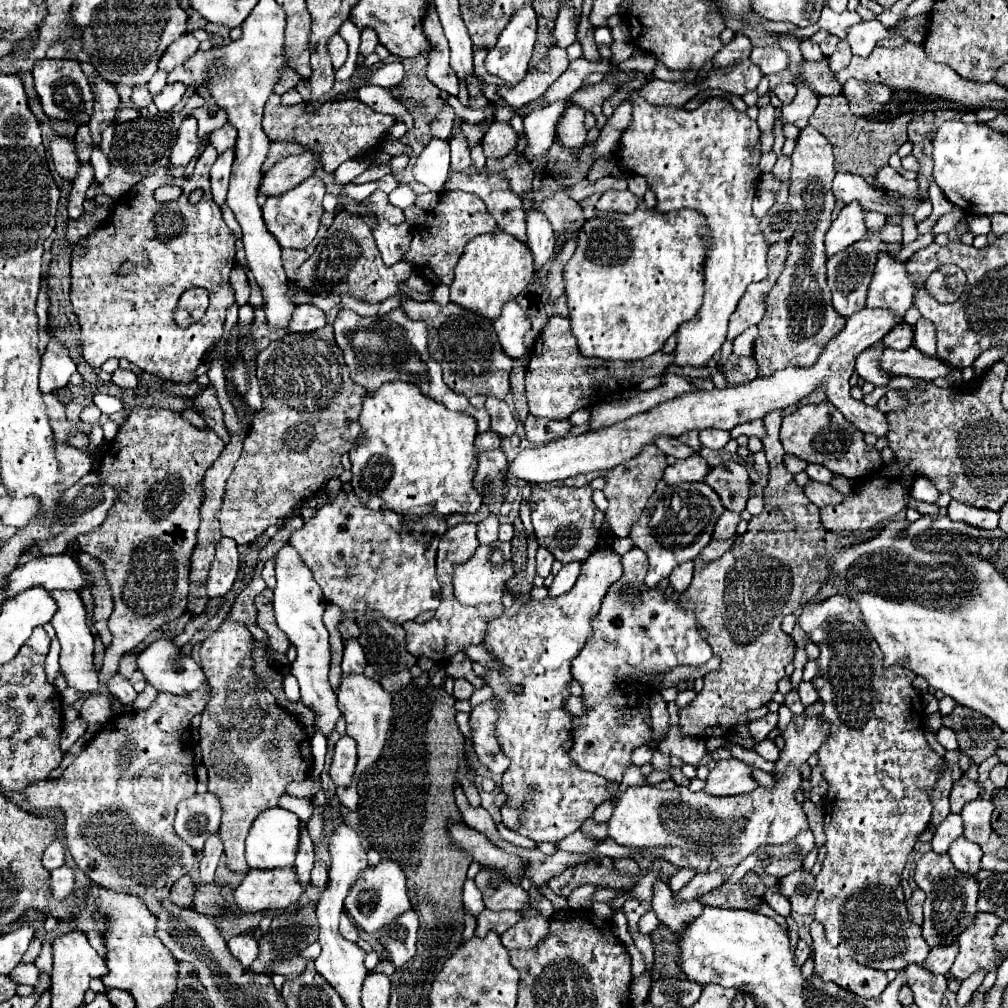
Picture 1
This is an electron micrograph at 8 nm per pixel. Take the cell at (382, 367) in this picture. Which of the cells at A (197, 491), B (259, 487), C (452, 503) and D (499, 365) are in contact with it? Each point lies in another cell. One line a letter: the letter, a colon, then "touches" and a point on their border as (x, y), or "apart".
A: apart
B: touches (346, 363)
C: touches (415, 385)
D: touches (427, 345)

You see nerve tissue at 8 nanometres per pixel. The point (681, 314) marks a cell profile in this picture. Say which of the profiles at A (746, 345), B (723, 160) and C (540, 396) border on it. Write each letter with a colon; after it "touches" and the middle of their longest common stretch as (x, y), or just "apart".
A: apart
B: touches (703, 288)
C: touches (602, 357)

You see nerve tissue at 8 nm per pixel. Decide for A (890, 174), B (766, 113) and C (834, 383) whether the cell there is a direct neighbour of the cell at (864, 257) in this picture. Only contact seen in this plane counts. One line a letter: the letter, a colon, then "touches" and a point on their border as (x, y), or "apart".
A: apart
B: apart
C: touches (855, 312)

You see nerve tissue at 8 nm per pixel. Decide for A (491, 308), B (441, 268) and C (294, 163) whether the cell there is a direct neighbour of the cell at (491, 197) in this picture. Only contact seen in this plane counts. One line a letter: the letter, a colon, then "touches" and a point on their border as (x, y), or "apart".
A: touches (512, 235)
B: touches (481, 199)
C: apart

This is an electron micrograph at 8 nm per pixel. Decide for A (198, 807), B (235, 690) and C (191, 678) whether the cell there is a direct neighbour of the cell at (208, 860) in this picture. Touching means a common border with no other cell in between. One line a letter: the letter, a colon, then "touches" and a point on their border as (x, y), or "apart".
A: touches (206, 839)
B: touches (222, 843)
C: apart

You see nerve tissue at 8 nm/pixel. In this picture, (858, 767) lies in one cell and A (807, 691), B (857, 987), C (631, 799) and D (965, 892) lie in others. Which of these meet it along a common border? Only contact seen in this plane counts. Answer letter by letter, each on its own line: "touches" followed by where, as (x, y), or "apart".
A: touches (815, 689)
B: touches (846, 957)
C: touches (828, 733)
D: touches (925, 939)

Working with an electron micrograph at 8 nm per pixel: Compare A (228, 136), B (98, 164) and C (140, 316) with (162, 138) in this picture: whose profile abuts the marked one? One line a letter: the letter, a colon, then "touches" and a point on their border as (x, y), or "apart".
A: apart
B: touches (109, 170)
C: touches (141, 180)

